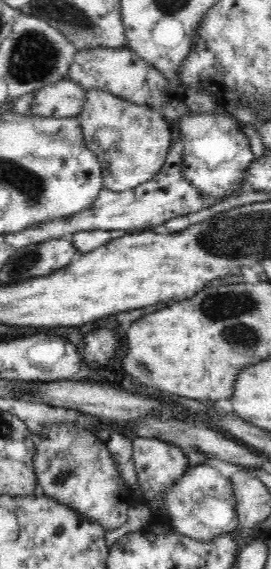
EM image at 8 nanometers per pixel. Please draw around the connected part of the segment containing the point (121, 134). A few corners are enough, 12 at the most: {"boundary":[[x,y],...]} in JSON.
{"boundary":[[98,88],[79,115],[105,189],[135,189],[173,142],[164,115]]}

